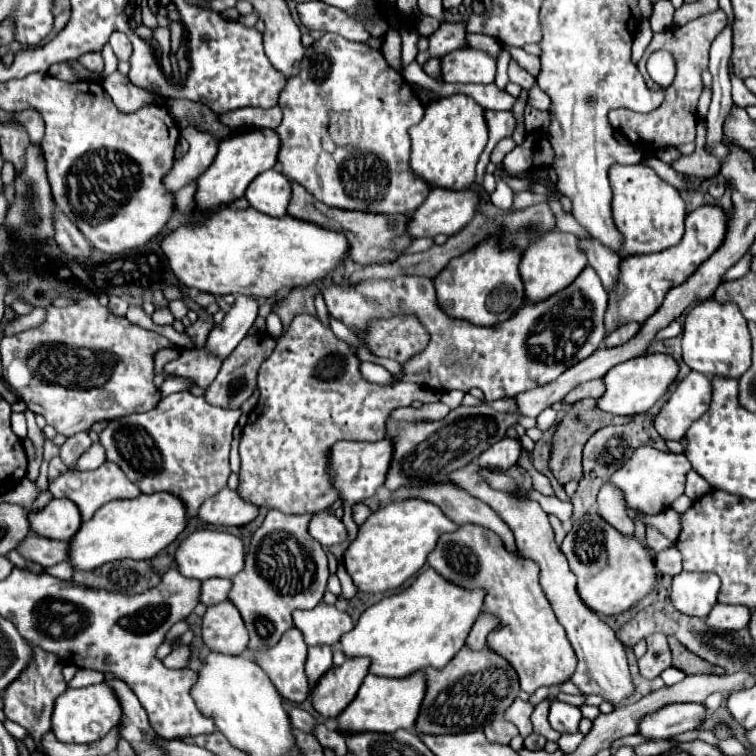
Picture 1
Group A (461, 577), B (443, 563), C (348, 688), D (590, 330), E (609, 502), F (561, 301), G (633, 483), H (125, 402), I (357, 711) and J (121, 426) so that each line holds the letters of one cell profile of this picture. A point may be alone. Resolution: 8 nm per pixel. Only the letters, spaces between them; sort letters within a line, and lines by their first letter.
A B
C
D F
E
G
H
I
J

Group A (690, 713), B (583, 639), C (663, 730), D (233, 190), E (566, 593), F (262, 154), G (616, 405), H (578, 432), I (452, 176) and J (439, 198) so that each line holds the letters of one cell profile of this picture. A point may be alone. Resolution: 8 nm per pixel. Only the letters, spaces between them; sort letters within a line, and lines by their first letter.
A C
B E
D F
G
H
I
J

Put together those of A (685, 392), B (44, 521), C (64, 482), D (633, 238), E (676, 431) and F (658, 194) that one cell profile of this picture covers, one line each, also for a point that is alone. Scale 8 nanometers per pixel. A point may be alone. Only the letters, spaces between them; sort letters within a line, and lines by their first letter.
A E
B
C
D F

